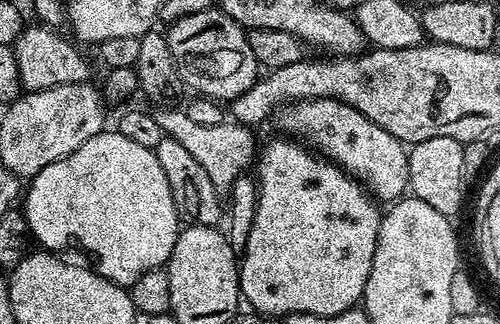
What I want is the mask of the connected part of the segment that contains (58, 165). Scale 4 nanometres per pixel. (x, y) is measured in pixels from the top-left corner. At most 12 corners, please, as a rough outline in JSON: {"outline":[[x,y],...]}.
{"outline":[[90,136],[27,183],[45,251],[130,288],[182,219],[156,151]]}

